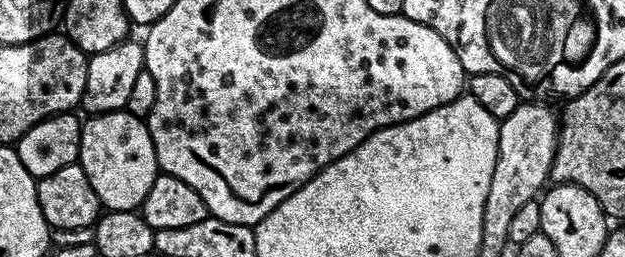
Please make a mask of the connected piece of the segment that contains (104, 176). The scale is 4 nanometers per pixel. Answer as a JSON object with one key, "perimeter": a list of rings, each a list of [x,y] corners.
{"perimeter":[[[121,109],[88,117],[82,127],[77,165],[89,176],[100,207],[138,211],[145,196],[149,196],[149,188],[153,188],[153,180],[161,173],[146,121]]]}

